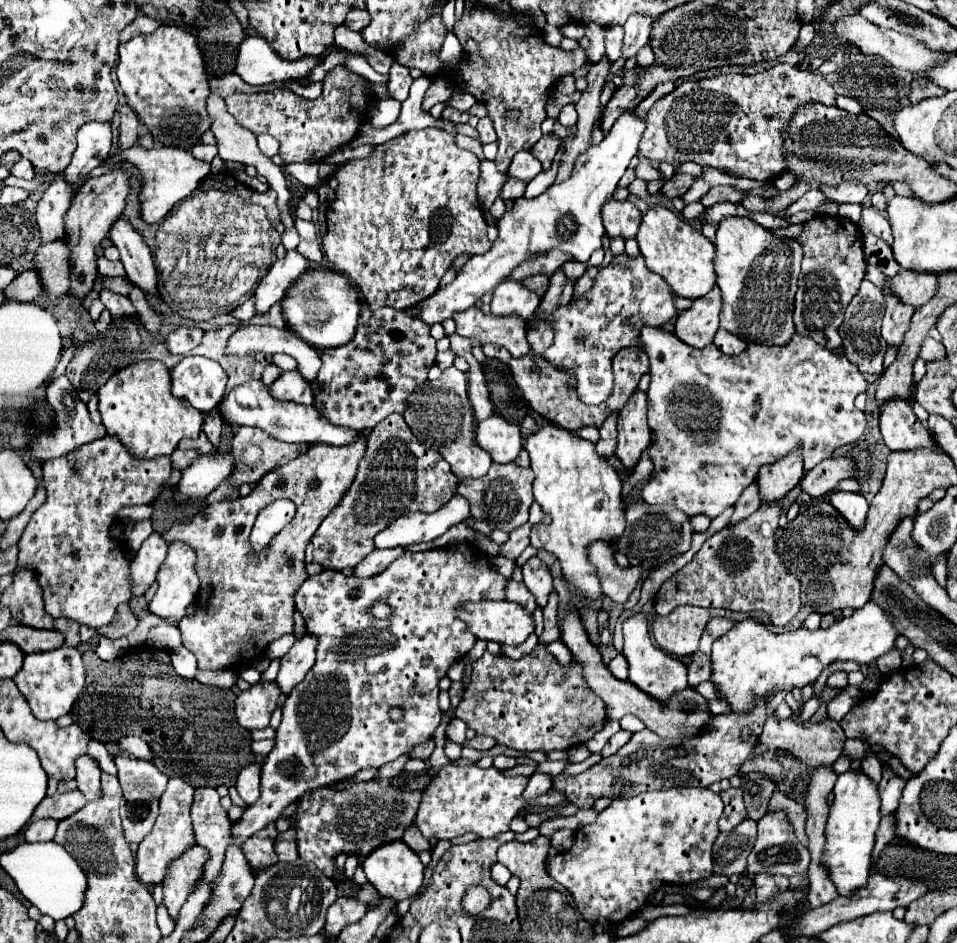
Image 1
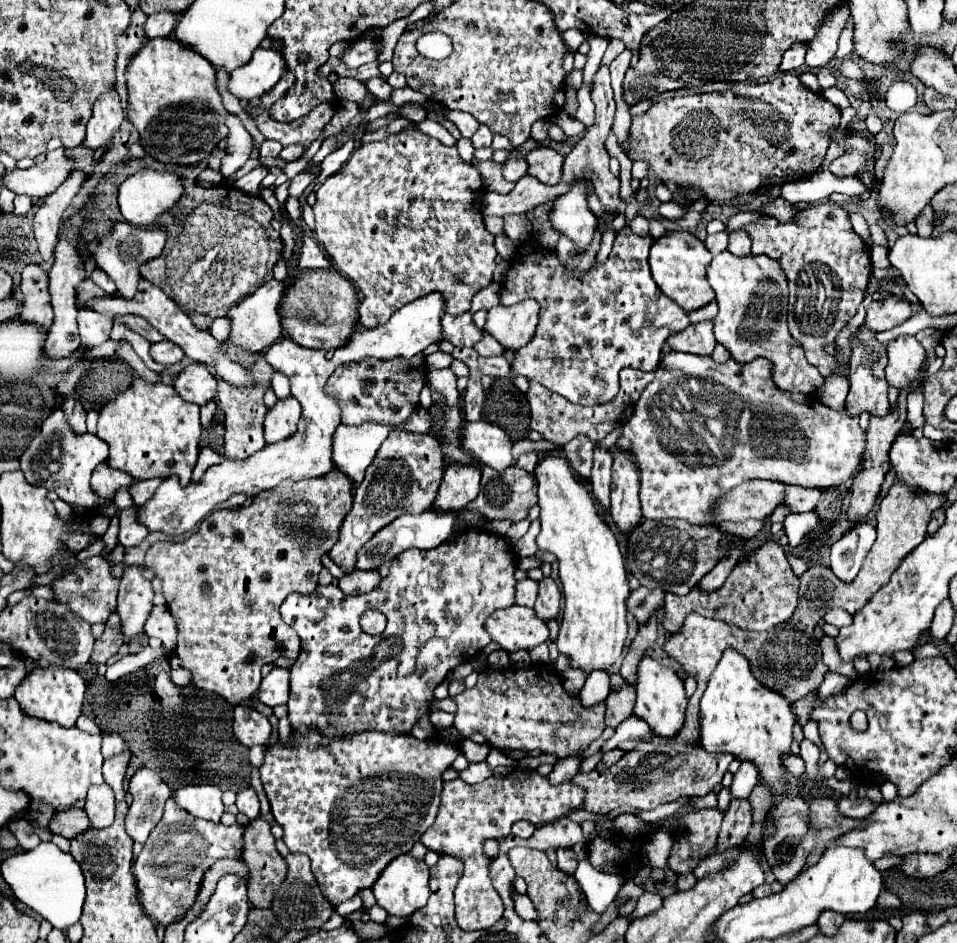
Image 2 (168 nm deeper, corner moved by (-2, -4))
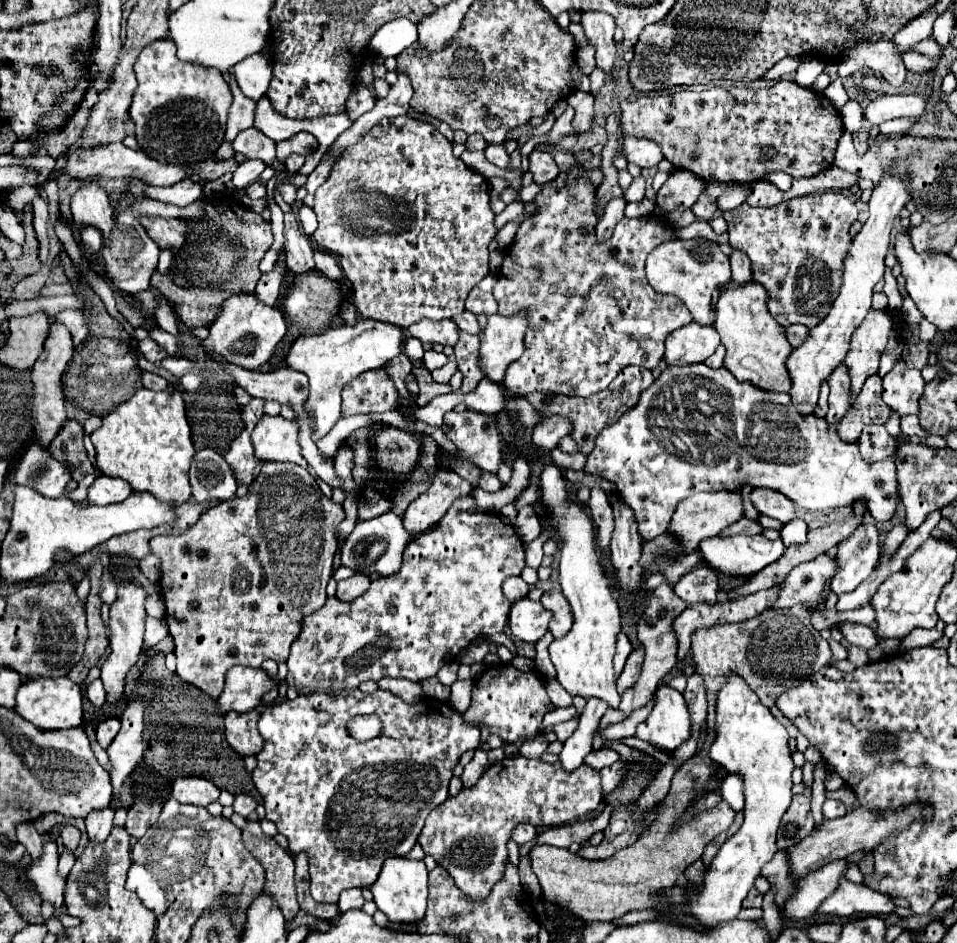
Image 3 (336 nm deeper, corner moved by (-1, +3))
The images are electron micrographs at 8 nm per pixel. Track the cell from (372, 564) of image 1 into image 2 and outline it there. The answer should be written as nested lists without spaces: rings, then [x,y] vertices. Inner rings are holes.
[[[354,570],[338,580],[338,586],[344,594],[364,594],[368,590],[374,590],[380,582],[378,570]]]

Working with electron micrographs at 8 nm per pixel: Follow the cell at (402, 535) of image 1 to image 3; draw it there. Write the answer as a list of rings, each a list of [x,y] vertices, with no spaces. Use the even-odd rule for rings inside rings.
[[[389,511],[379,517],[359,521],[355,525],[353,533],[349,535],[349,539],[341,549],[341,563],[363,575],[371,575],[371,573],[377,573],[381,577],[395,575],[395,571],[399,571],[401,567],[401,553],[409,541],[411,541],[411,535],[405,531],[403,519]]]

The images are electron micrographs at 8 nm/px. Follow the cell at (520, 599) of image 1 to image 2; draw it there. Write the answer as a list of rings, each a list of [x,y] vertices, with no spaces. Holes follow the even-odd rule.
[[[526,578],[516,584],[516,604],[524,604],[532,608],[536,602],[536,594],[538,594],[538,584],[534,580]]]

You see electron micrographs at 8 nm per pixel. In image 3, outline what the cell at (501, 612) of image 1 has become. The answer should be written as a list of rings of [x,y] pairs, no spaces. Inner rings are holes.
[[[529,597],[513,603],[509,613],[509,629],[515,637],[527,643],[537,643],[549,629],[551,611]]]

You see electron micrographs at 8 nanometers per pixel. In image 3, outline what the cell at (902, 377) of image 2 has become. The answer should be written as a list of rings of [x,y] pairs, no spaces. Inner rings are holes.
[[[899,361],[883,379],[883,401],[899,415],[917,415],[925,381],[919,369],[911,369]]]

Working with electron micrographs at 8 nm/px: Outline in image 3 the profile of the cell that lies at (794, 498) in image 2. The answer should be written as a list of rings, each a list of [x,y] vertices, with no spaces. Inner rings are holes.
[[[753,487],[751,493],[749,493],[749,499],[761,515],[767,515],[767,517],[777,519],[781,523],[795,519],[795,503],[791,503],[791,499],[787,499],[779,491]]]

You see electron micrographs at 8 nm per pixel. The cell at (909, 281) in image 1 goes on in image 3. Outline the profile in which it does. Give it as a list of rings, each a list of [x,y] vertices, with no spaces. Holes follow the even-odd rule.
[[[871,309],[867,313],[867,319],[863,319],[859,329],[853,333],[847,359],[843,361],[851,377],[851,403],[849,405],[853,405],[865,379],[877,373],[879,359],[885,351],[891,329],[893,329],[893,323],[891,319],[887,319],[887,313],[883,309]]]

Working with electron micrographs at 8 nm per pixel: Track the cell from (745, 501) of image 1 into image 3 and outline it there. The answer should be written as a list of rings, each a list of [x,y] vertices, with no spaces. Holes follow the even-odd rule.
[[[697,567],[683,575],[673,589],[687,603],[715,603],[717,575],[707,567]]]

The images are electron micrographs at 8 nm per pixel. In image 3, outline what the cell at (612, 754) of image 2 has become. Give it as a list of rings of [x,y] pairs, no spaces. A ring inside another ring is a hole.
[[[601,749],[601,751],[591,751],[591,755],[587,755],[585,763],[591,765],[593,769],[601,771],[603,767],[609,767],[611,763],[615,763],[619,759],[619,755],[613,749]]]

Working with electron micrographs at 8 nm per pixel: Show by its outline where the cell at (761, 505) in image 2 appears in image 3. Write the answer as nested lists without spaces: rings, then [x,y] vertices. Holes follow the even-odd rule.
[[[735,491],[695,493],[679,503],[679,507],[675,509],[675,515],[671,517],[671,523],[667,527],[667,533],[673,535],[681,543],[683,553],[693,553],[693,551],[697,551],[701,539],[719,535],[725,527],[739,521],[741,517],[743,517],[743,505],[741,505],[739,493],[735,493]]]

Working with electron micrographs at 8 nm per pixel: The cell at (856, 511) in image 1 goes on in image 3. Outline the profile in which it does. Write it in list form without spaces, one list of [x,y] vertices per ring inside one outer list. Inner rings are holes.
[[[863,523],[845,541],[839,543],[839,571],[831,581],[833,593],[851,593],[863,579],[869,577],[879,561],[879,543],[881,533],[873,523]]]

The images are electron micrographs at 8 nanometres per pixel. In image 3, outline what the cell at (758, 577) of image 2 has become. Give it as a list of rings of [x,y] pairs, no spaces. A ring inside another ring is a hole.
[[[771,587],[767,591],[759,591],[755,595],[747,595],[747,597],[739,597],[737,601],[725,601],[725,603],[715,603],[715,605],[707,605],[707,603],[695,603],[691,605],[689,609],[685,609],[677,619],[675,619],[675,633],[679,637],[679,653],[677,653],[677,659],[679,659],[679,665],[681,665],[681,675],[685,677],[691,677],[693,675],[693,667],[685,661],[687,659],[687,653],[691,651],[691,635],[695,629],[701,629],[701,627],[711,627],[711,625],[725,625],[725,623],[741,623],[741,621],[747,621],[751,617],[757,617],[761,611],[767,611],[767,607],[775,601],[779,593],[779,587]]]

